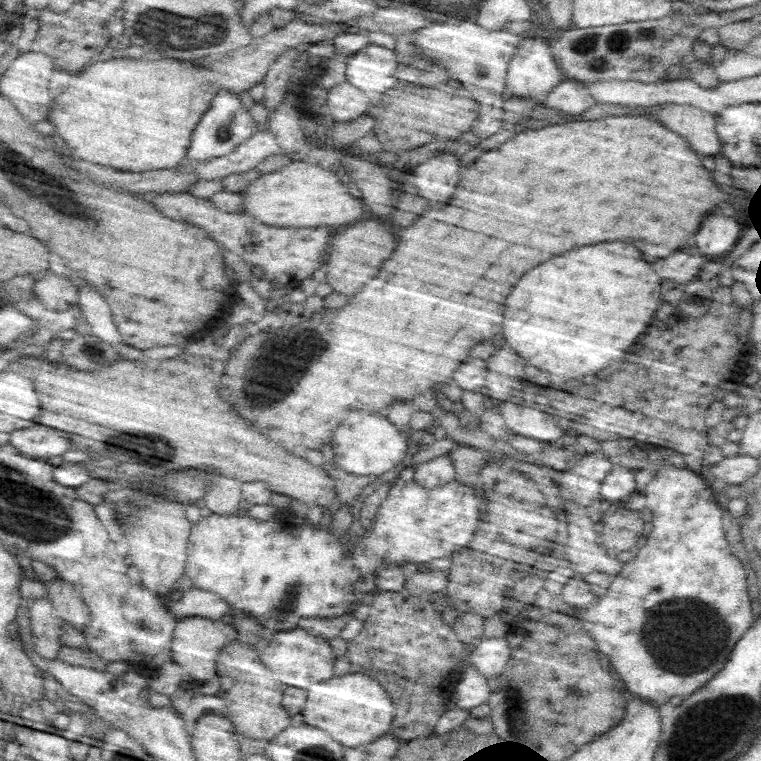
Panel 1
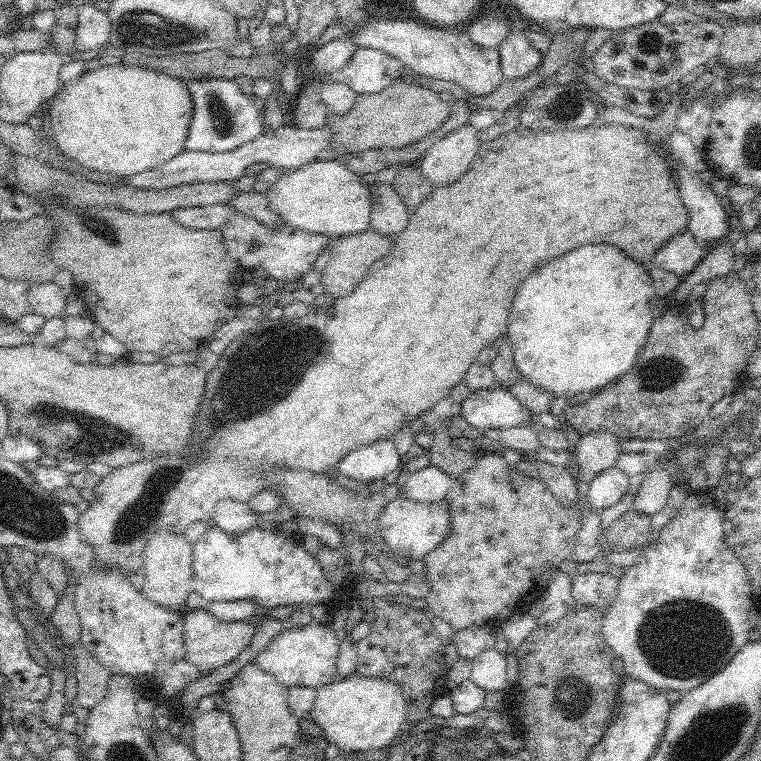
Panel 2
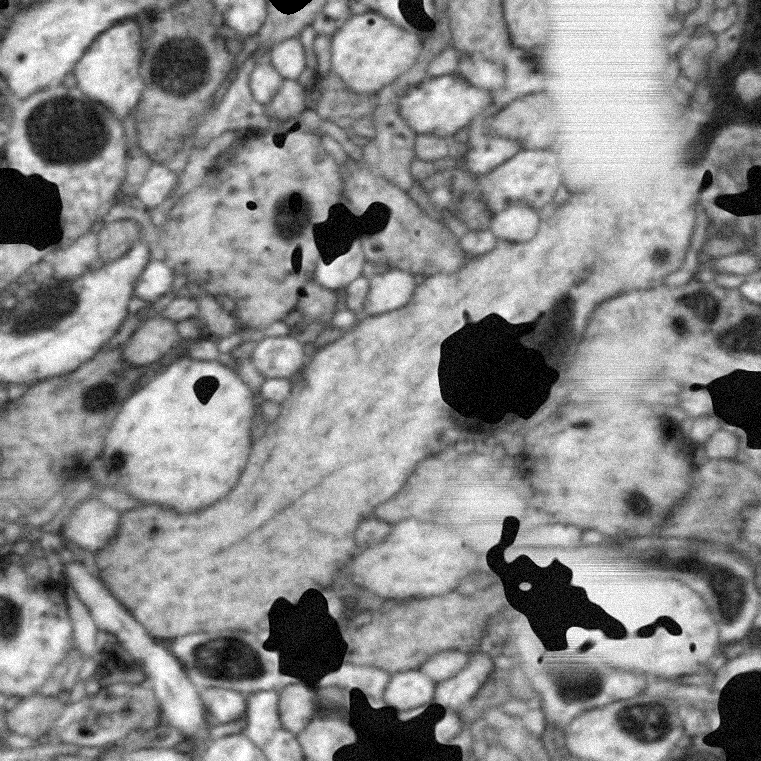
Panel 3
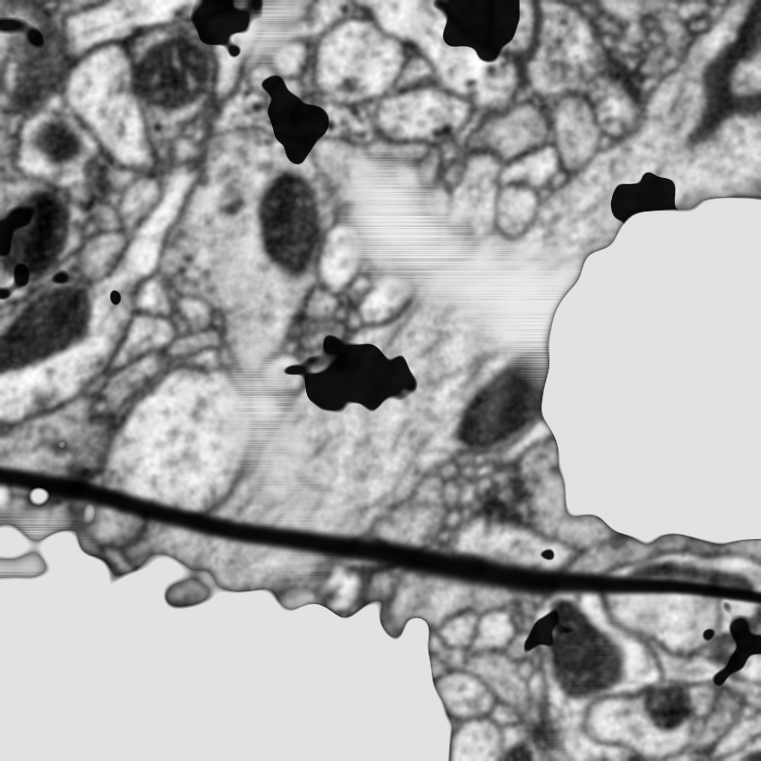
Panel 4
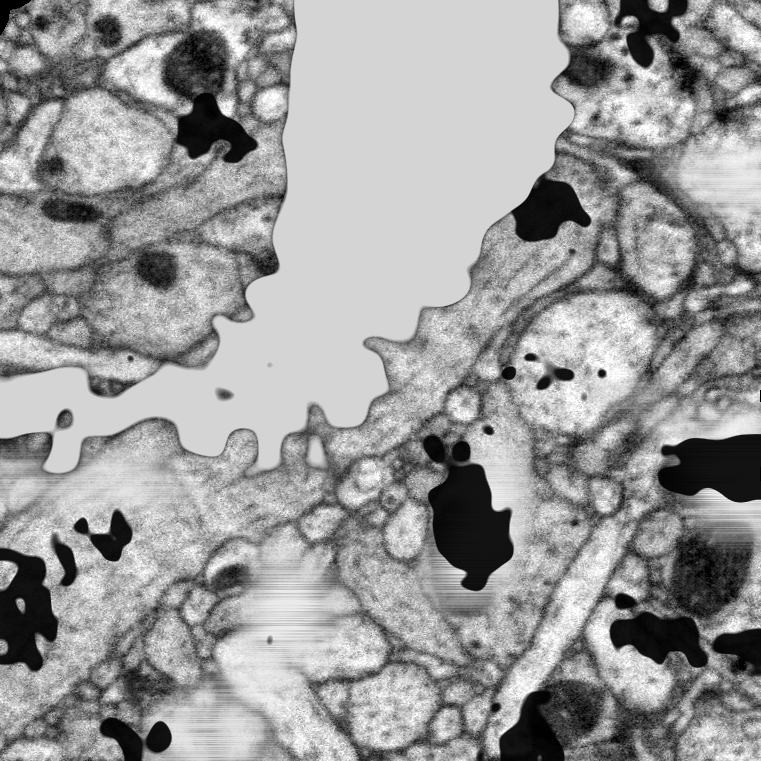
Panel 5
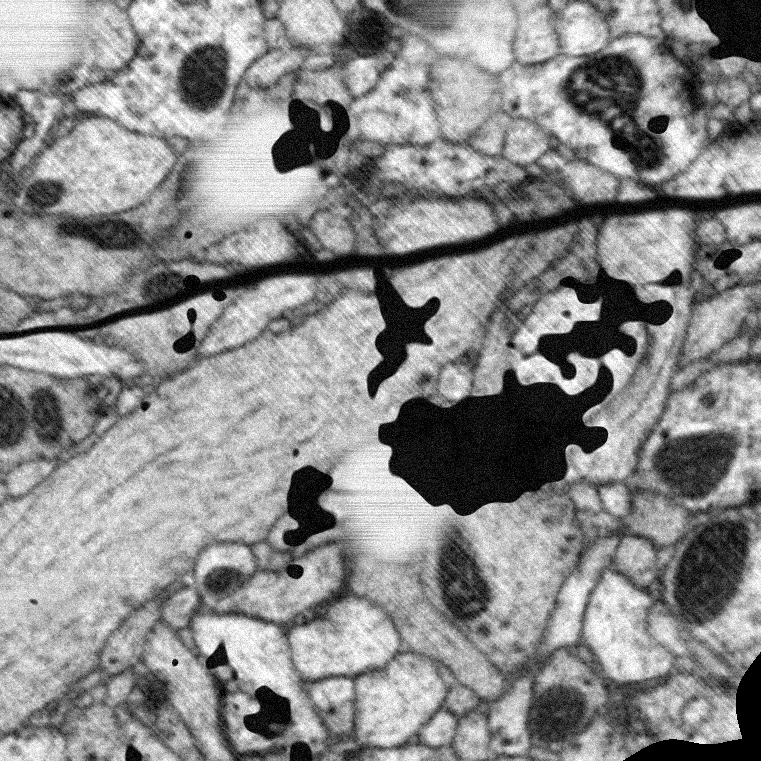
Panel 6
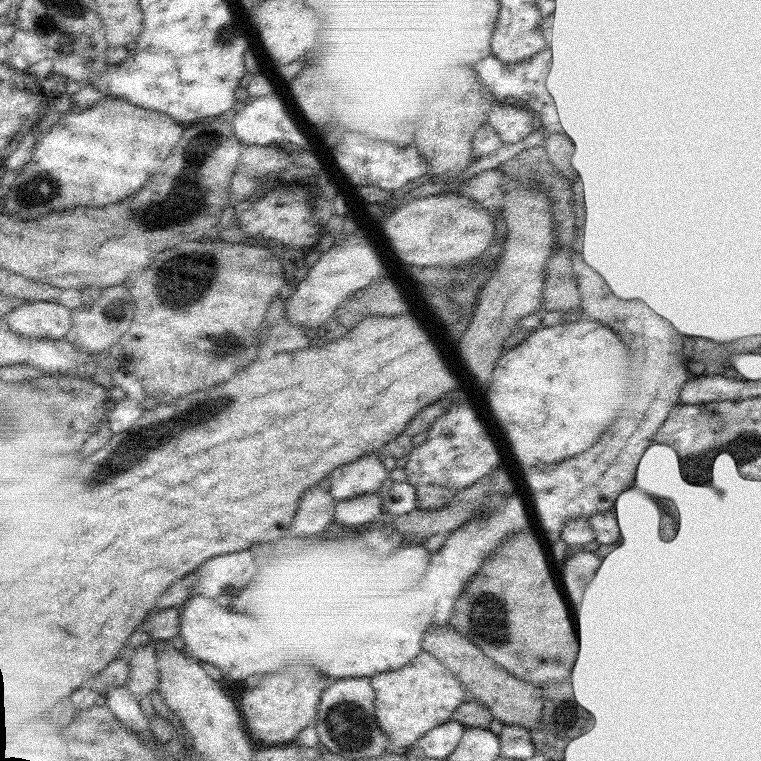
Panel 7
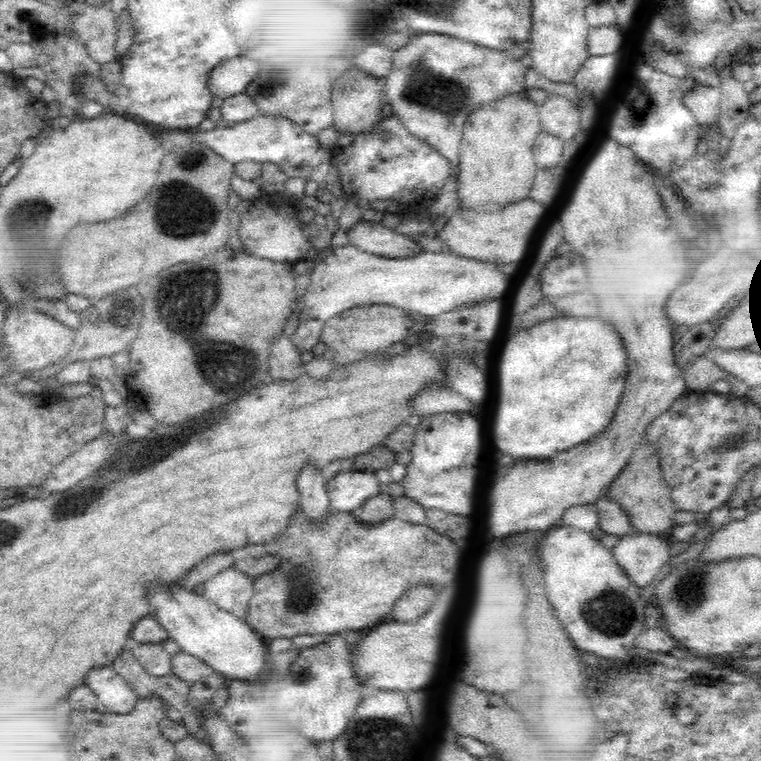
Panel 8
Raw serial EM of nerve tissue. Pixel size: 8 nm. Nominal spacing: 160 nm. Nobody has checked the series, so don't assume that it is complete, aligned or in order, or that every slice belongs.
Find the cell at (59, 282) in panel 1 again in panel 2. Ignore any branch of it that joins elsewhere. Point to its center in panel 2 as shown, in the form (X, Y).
(48, 300)

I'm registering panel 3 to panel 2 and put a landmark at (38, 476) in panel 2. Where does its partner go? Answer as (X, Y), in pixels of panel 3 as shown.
(719, 272)

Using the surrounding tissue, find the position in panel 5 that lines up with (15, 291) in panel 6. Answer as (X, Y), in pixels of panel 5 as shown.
(13, 279)

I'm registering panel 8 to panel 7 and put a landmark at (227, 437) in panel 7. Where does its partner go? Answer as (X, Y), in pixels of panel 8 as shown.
(228, 444)

